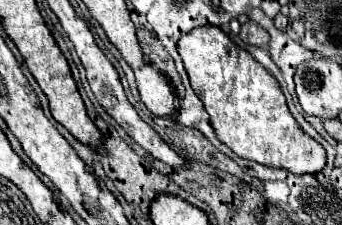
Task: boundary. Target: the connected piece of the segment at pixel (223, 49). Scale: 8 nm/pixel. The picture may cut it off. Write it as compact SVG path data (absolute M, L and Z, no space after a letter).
M215 26L195 28L179 40L177 50L189 74L191 88L195 90L195 94L199 96L199 100L203 102L205 110L211 116L211 126L215 128L217 138L225 146L229 146L239 158L253 160L271 168L285 168L293 174L303 174L303 172L317 174L325 168L325 148L299 128L299 124L295 122L295 118L287 108L279 82L247 50L237 46L221 28Z

